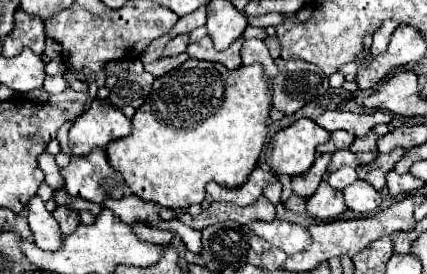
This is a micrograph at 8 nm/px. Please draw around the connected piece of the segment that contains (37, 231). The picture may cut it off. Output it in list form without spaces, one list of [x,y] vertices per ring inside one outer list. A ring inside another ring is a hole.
[[[33,196],[29,200],[29,226],[35,236],[35,244],[43,250],[57,250],[61,248],[61,230],[57,220],[47,212],[43,200],[39,196]]]

